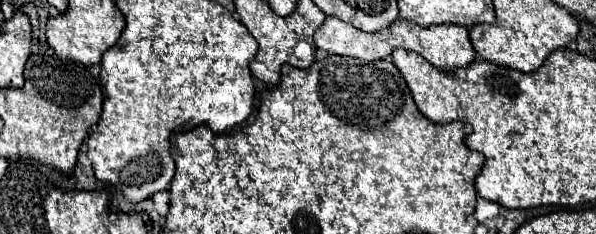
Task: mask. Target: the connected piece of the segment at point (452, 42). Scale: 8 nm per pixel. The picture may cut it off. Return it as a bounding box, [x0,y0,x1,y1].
[314,16,476,72]

